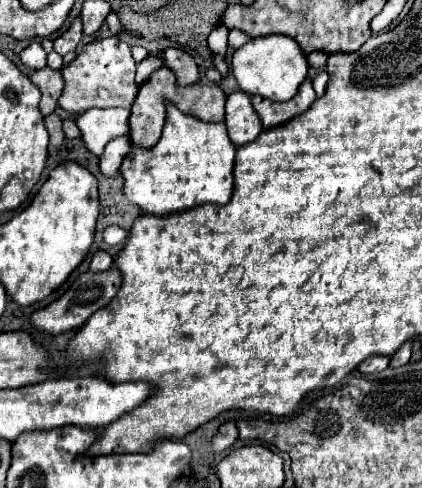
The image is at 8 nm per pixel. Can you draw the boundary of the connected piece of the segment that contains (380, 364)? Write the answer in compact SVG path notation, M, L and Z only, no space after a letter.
M372 355L368 359L364 359L360 365L358 365L358 371L362 375L372 375L372 373L378 373L378 371L384 371L388 367L388 357L384 355Z

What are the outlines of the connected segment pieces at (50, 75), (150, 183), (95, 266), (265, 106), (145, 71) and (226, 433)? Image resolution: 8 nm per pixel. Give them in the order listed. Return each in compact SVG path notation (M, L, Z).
M44 67L44 69L36 69L36 71L30 75L30 79L32 79L32 83L42 91L40 113L42 113L42 115L50 115L50 113L56 109L58 97L60 97L62 87L64 87L62 73L56 71L56 69Z
M164 101L164 105L166 105L166 123L164 123L158 143L154 147L132 145L128 157L124 157L120 165L120 175L124 181L122 193L126 195L130 203L138 205L144 213L150 213L150 215L180 213L204 203L226 205L232 197L232 187L234 187L232 169L234 169L234 155L236 155L236 145L228 137L226 123L224 121L204 123L202 119L182 113L170 101Z
M96 251L94 257L92 257L92 261L90 261L90 269L94 273L96 271L106 271L106 269L110 269L110 265L112 265L112 255L108 255L104 251Z
M306 79L300 85L298 93L284 103L276 103L276 101L256 95L256 97L252 97L252 105L254 105L264 129L268 129L268 127L274 127L274 125L280 125L280 123L286 123L286 121L298 117L314 103L314 99L316 99L316 93L312 89L312 81Z
M148 55L146 59L142 59L140 63L138 63L138 69L136 69L136 83L138 85L142 85L156 69L160 69L164 63L162 63L162 59L160 57L156 57L156 55Z
M234 421L224 423L224 425L218 429L216 437L212 439L214 453L222 453L224 449L232 447L232 445L236 443L236 439L238 439L238 427L236 427L236 423L234 423Z

